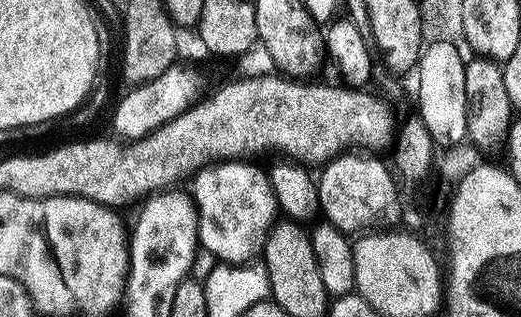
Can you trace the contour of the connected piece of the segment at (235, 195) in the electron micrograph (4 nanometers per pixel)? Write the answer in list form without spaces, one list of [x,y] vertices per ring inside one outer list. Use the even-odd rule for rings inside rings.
[[[221,160],[197,171],[192,179],[199,242],[225,264],[245,264],[262,253],[269,227],[279,214],[273,185],[264,169],[246,160]]]

